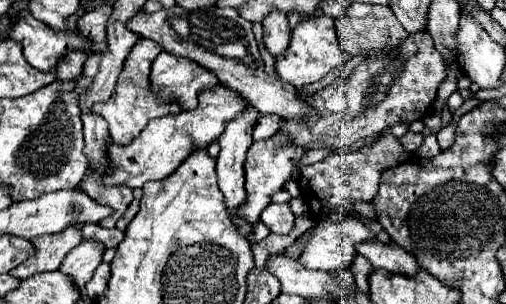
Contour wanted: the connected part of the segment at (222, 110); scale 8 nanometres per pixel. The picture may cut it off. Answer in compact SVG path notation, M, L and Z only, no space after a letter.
M217 83L211 89L199 91L199 105L193 111L181 111L179 115L165 115L149 121L147 129L133 139L129 145L119 147L109 141L109 153L113 159L113 175L107 179L107 185L129 185L131 189L141 187L145 181L163 179L171 175L195 149L207 149L213 141L217 141L227 127L227 121L233 121L243 113L243 105L247 101L241 93L231 91L231 87Z

